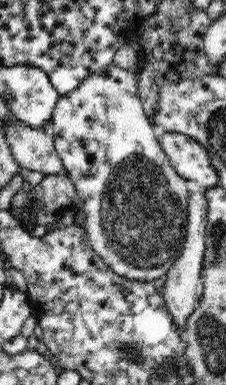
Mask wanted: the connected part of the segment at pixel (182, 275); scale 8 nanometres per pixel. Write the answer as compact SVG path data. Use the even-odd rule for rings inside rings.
M203 193L190 194L188 201L188 226L186 240L181 255L165 273L165 284L162 289L162 296L166 301L169 312L175 322L179 324L181 331L184 331L186 319L191 315L198 302L200 283L202 282L202 263L204 243L208 238L205 235L207 223L207 202Z

